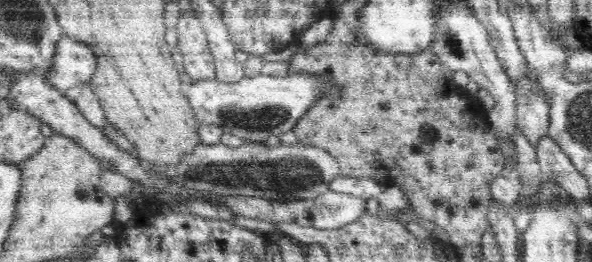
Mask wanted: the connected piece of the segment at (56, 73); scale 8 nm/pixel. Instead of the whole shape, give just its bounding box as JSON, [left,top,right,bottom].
[47,37,96,90]

